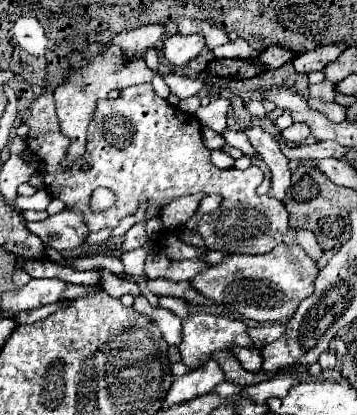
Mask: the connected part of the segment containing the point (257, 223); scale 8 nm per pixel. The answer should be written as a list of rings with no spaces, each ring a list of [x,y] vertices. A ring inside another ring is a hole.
[[[151,84],[129,86],[117,100],[99,100],[87,134],[87,152],[83,156],[83,162],[89,162],[87,170],[81,170],[79,164],[75,164],[71,170],[55,168],[55,158],[63,158],[65,138],[59,132],[51,90],[35,100],[25,124],[31,126],[27,146],[43,160],[39,172],[45,178],[47,190],[51,196],[65,202],[67,208],[81,210],[89,232],[99,232],[105,228],[113,230],[125,216],[135,214],[145,202],[153,202],[147,206],[161,210],[161,206],[181,196],[203,192],[205,196],[219,194],[223,198],[221,206],[199,218],[195,226],[195,230],[203,236],[207,250],[255,256],[267,254],[279,244],[295,244],[301,246],[313,260],[321,258],[323,254],[311,232],[291,232],[287,228],[287,210],[283,204],[271,200],[269,196],[255,194],[257,186],[263,182],[261,168],[251,166],[247,170],[221,170],[213,166],[209,160],[209,148],[203,144],[199,120],[181,112],[177,106],[167,104],[167,100],[153,92]],[[97,186],[107,186],[117,194],[117,204],[105,214],[93,214],[87,208],[89,196]]]

